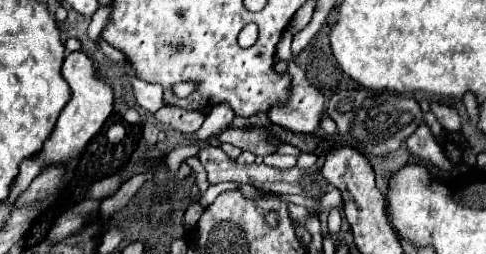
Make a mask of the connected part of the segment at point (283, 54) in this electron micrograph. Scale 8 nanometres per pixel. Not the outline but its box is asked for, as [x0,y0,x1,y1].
[267,31,327,135]

